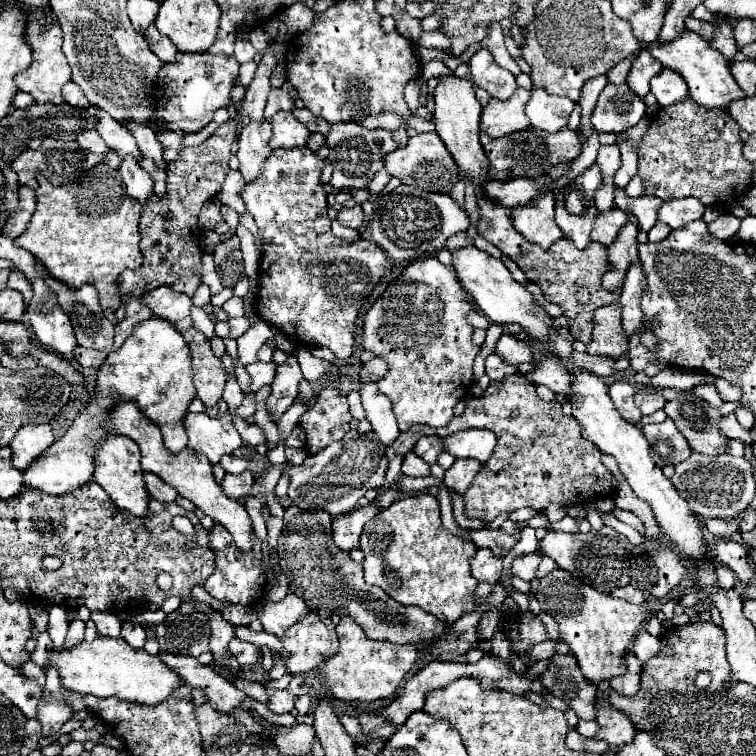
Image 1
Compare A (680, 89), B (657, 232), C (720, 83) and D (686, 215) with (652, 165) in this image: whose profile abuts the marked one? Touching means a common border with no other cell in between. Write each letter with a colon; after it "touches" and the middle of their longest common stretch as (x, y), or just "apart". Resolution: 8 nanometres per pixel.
A: touches (673, 105)
B: apart
C: touches (703, 107)
D: touches (687, 197)

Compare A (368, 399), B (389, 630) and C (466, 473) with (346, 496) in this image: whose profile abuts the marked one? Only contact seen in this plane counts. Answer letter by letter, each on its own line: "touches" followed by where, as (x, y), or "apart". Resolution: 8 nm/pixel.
A: touches (378, 439)
B: touches (313, 510)
C: apart

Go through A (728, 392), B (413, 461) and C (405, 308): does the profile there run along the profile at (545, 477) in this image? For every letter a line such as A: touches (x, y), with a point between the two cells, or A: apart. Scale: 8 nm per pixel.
A: apart
B: touches (402, 462)
C: touches (426, 425)

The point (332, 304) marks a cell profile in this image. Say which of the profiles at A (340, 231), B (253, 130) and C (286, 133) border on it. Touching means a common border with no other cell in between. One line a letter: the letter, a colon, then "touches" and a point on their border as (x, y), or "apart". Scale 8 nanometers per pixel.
A: touches (341, 237)
B: touches (262, 169)
C: touches (289, 147)

